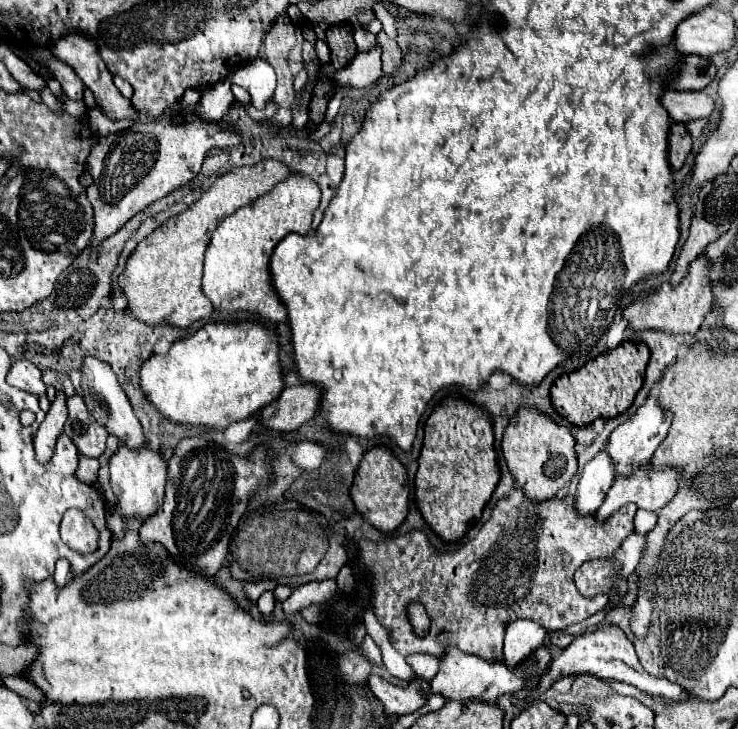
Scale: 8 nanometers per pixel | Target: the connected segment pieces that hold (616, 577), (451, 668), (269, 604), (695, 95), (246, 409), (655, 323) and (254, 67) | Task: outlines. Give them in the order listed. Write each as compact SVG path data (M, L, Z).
M631 534L609 560L589 560L575 572L575 584L581 596L593 598L607 594L609 604L615 608L623 606L627 594L627 578L635 570L641 552L645 548L645 536Z
M543 646L537 652L531 654L525 664L521 664L515 672L507 670L503 662L489 664L479 656L467 656L455 648L449 648L447 656L441 660L439 674L431 680L431 692L443 696L445 700L489 700L489 704L495 704L499 696L507 692L517 692L527 684L527 678L539 676L547 670L547 666L553 660L553 646Z
M263 592L259 602L257 602L257 608L259 612L265 616L265 618L271 618L273 616L273 608L275 608L275 598L273 598L273 592Z
M667 90L661 96L661 106L667 108L673 122L689 122L695 118L705 118L713 112L715 102L711 96L701 92L679 92L679 90Z
M205 324L193 336L175 342L167 354L153 354L141 366L141 390L147 402L153 404L155 410L171 422L225 430L233 422L251 418L279 396L283 390L283 378L277 352L277 336L259 324Z
M699 256L697 260L691 262L689 266L689 274L683 278L683 282L677 288L671 288L671 284L663 284L661 288L657 288L649 298L641 298L637 302L633 302L631 306L627 306L623 310L623 318L627 320L627 328L633 332L641 332L641 330L661 330L673 336L681 336L681 334L689 334L693 336L699 326L703 324L707 312L711 310L711 286L709 286L709 268L703 260L703 256Z
M259 58L233 68L227 80L231 84L243 86L251 94L251 104L257 110L265 110L265 104L273 98L275 92L275 72L269 62Z

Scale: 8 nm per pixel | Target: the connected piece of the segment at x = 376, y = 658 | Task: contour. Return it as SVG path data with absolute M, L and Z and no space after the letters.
M365 636L365 640L361 642L361 648L363 648L365 656L367 656L367 658L369 658L373 664L377 664L377 666L383 666L383 662L381 662L381 652L379 652L377 644L373 644L373 640L371 640L369 636Z

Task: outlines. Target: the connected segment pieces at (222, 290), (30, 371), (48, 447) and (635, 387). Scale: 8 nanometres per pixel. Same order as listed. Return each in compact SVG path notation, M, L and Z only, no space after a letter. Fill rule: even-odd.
M289 176L287 180L279 182L267 196L239 208L217 226L205 252L201 282L203 294L211 300L217 312L251 312L273 324L287 320L285 306L279 304L279 298L271 288L269 258L273 248L287 234L307 234L311 230L313 212L319 208L319 198L321 192L311 178Z
M25 358L13 362L13 366L7 374L7 382L11 386L23 390L23 392L33 392L33 396L43 396L47 392L45 384L41 380L39 368L33 362L25 360Z
M57 392L55 402L51 404L45 420L41 422L33 444L35 444L35 456L39 464L47 464L53 458L53 450L57 444L57 438L63 432L63 424L67 420L67 408L65 408L65 396Z
M621 344L619 348L589 360L581 370L561 376L551 386L551 404L561 418L579 428L593 424L597 418L615 418L633 404L635 394L641 390L647 362L649 350L645 344Z

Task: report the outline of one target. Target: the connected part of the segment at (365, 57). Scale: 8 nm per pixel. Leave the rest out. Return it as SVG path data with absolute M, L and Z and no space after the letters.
M379 48L357 54L353 62L339 72L339 82L341 84L351 84L355 88L369 88L381 80L381 52Z

